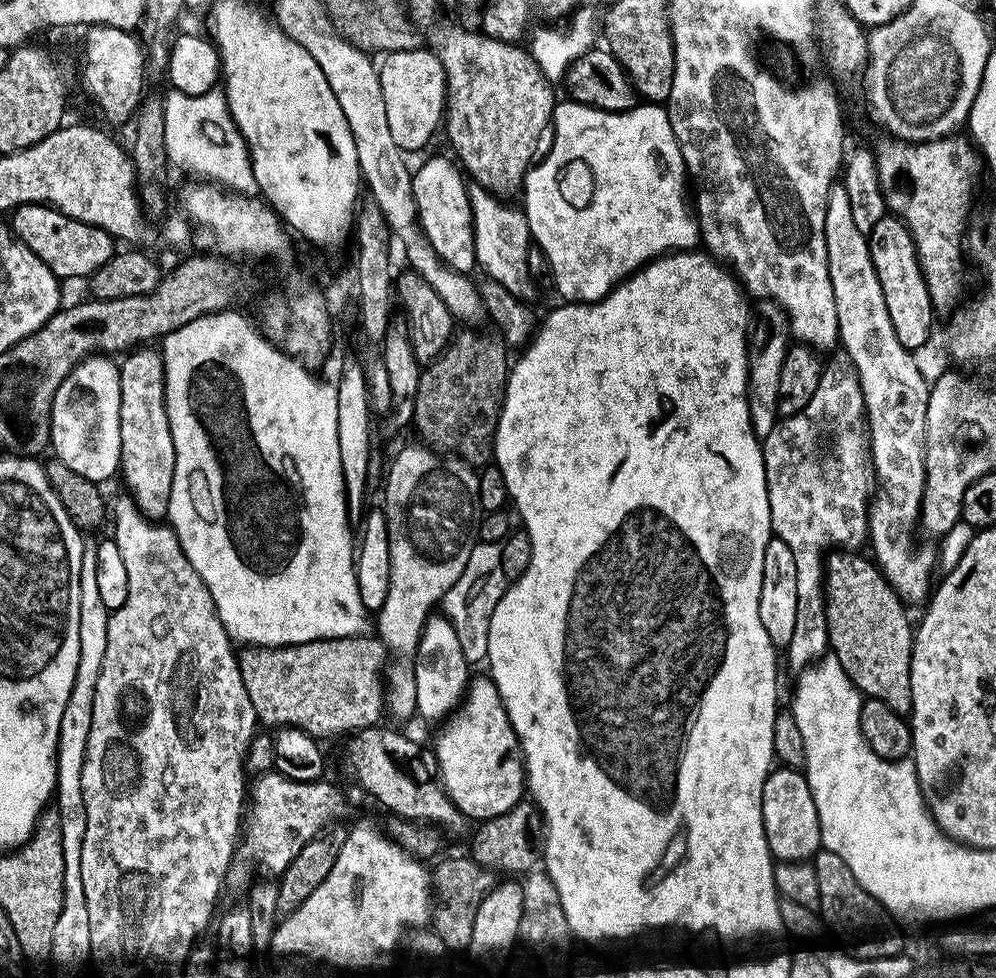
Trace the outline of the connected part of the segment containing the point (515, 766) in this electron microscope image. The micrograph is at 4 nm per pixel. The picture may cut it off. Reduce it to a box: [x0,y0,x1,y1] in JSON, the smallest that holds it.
[436,675,526,822]

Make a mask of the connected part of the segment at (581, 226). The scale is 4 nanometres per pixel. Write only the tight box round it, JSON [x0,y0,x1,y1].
[522,98,701,302]

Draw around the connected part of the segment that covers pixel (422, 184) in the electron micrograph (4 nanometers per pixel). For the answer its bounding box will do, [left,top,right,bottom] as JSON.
[412,156,477,274]

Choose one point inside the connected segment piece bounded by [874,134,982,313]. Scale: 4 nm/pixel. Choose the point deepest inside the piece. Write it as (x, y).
(929, 187)

